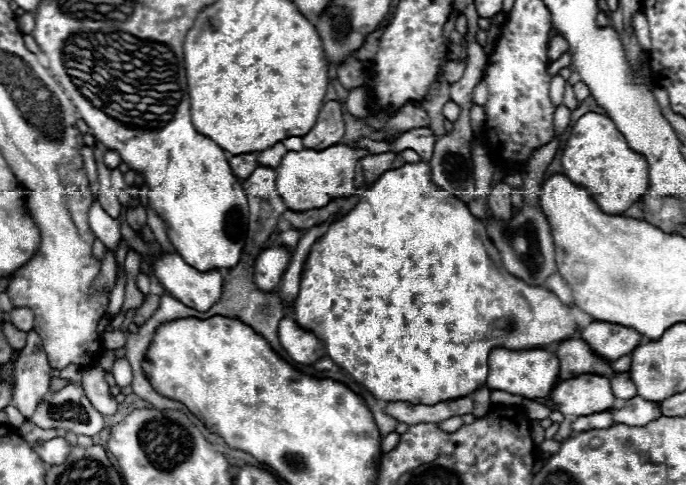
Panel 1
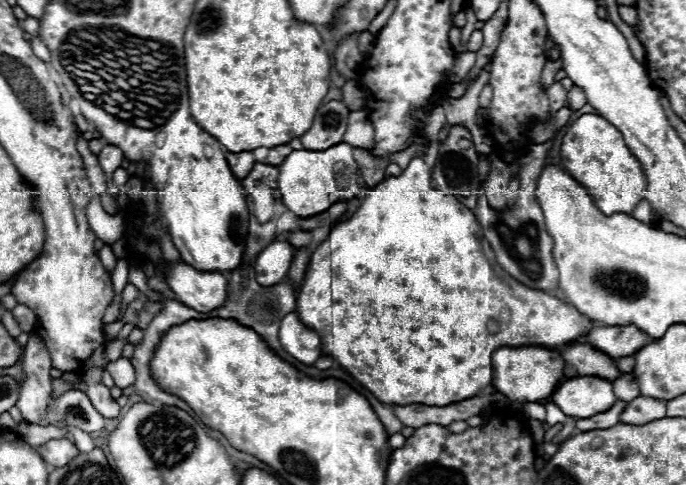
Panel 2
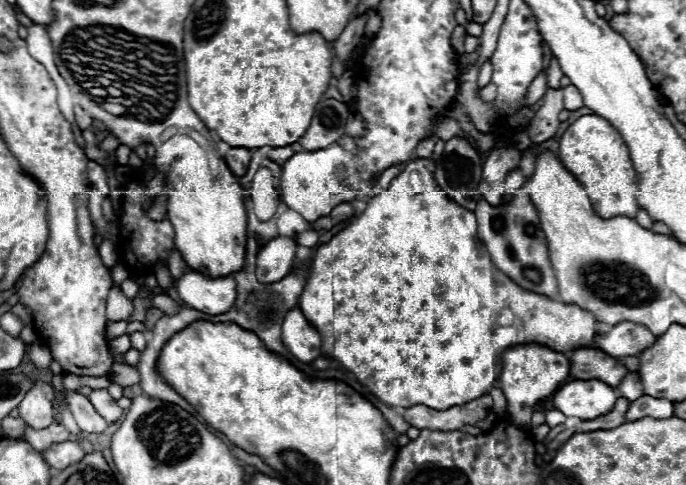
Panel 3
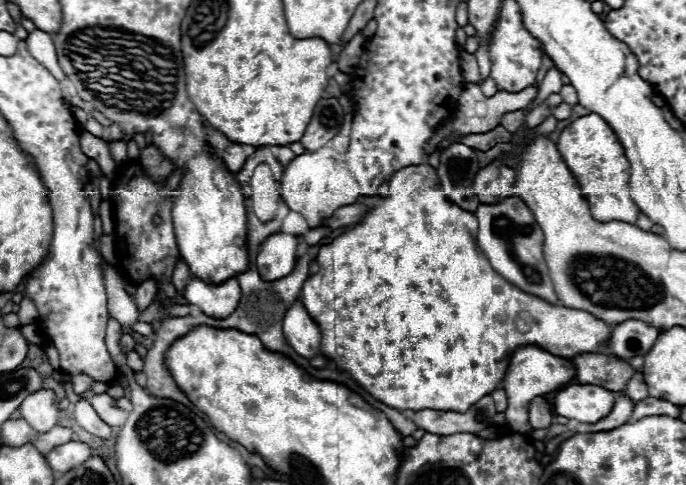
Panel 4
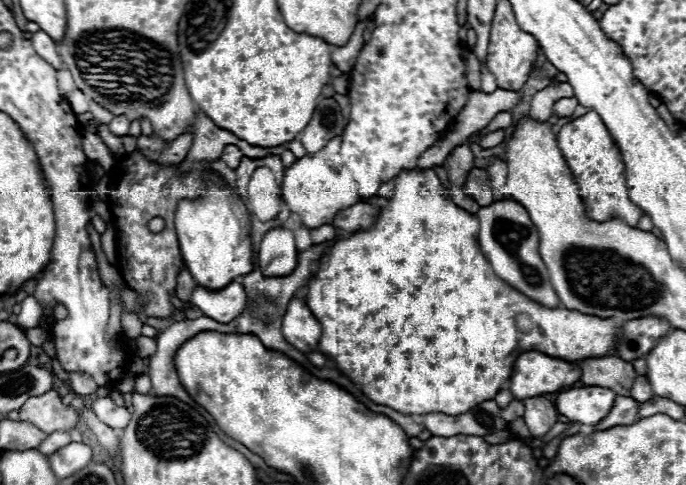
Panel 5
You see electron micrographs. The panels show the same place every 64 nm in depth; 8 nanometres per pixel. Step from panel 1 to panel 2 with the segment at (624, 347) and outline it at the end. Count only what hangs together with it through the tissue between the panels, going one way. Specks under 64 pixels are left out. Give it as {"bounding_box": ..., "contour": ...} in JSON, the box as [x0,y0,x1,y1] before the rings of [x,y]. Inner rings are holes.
{"bounding_box":[582,326,652,360],"contour":[[[592,326],[590,332],[582,340],[614,360],[632,356],[636,350],[640,350],[642,346],[652,342],[652,338],[648,334],[644,334],[642,330],[638,330],[634,326],[618,326],[618,328]]]}

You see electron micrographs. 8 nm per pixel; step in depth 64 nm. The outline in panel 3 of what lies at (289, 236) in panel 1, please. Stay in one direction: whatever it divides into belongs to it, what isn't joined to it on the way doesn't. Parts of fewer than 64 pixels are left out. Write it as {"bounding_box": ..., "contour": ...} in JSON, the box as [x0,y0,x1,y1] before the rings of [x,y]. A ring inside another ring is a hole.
{"bounding_box":[294,230,318,248],"contour":[[[306,230],[306,232],[296,234],[294,240],[296,240],[298,246],[308,246],[308,248],[310,248],[310,246],[314,246],[314,244],[318,242],[318,234],[316,234],[314,230]]]}

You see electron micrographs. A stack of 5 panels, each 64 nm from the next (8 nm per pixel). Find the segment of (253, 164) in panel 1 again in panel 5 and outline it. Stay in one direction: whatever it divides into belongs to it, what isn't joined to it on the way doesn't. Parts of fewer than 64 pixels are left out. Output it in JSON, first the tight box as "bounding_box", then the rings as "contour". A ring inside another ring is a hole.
{"bounding_box":[222,144,242,170],"contour":[[[228,144],[226,148],[224,148],[224,154],[222,154],[222,160],[228,164],[228,168],[232,168],[232,170],[236,170],[238,168],[238,164],[240,164],[240,160],[242,160],[242,150],[238,148],[238,146],[234,146],[234,144]]]}

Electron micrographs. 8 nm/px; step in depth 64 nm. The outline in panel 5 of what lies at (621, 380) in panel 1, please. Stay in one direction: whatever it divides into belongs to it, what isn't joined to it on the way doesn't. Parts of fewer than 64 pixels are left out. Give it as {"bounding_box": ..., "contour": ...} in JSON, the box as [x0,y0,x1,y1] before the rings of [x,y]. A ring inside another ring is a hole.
{"bounding_box":[630,376,652,402],"contour":[[[636,376],[634,384],[632,384],[632,388],[630,388],[630,396],[632,396],[636,402],[646,402],[648,398],[652,398],[652,388],[650,388],[646,376]]]}

